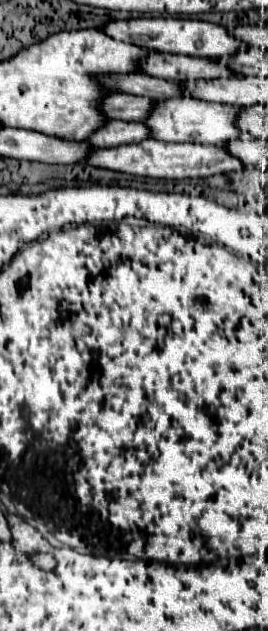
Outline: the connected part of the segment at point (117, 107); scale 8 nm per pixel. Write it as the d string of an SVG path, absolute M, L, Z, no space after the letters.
M114 94L112 98L102 100L102 112L116 120L130 120L130 122L144 122L152 110L156 108L158 100L134 96L134 94Z

